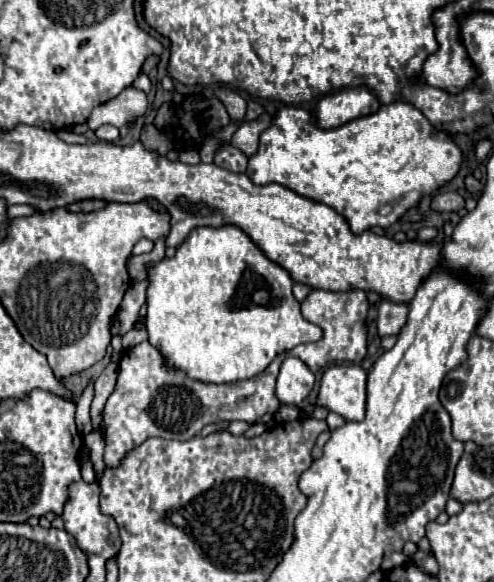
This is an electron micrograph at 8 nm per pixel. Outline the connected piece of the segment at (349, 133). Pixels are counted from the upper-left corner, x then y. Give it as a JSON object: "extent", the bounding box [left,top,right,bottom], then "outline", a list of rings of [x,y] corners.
{"extent":[246,101,462,233],"outline":[[[394,101],[380,105],[376,113],[358,117],[334,129],[318,127],[316,119],[302,107],[284,107],[276,113],[274,123],[260,135],[258,151],[248,159],[246,175],[256,185],[280,183],[302,197],[324,203],[346,217],[352,233],[362,233],[376,225],[390,227],[394,221],[404,217],[410,209],[418,207],[424,197],[434,195],[442,185],[452,181],[462,165],[462,149],[452,135],[434,131],[434,127],[412,103]]]}

